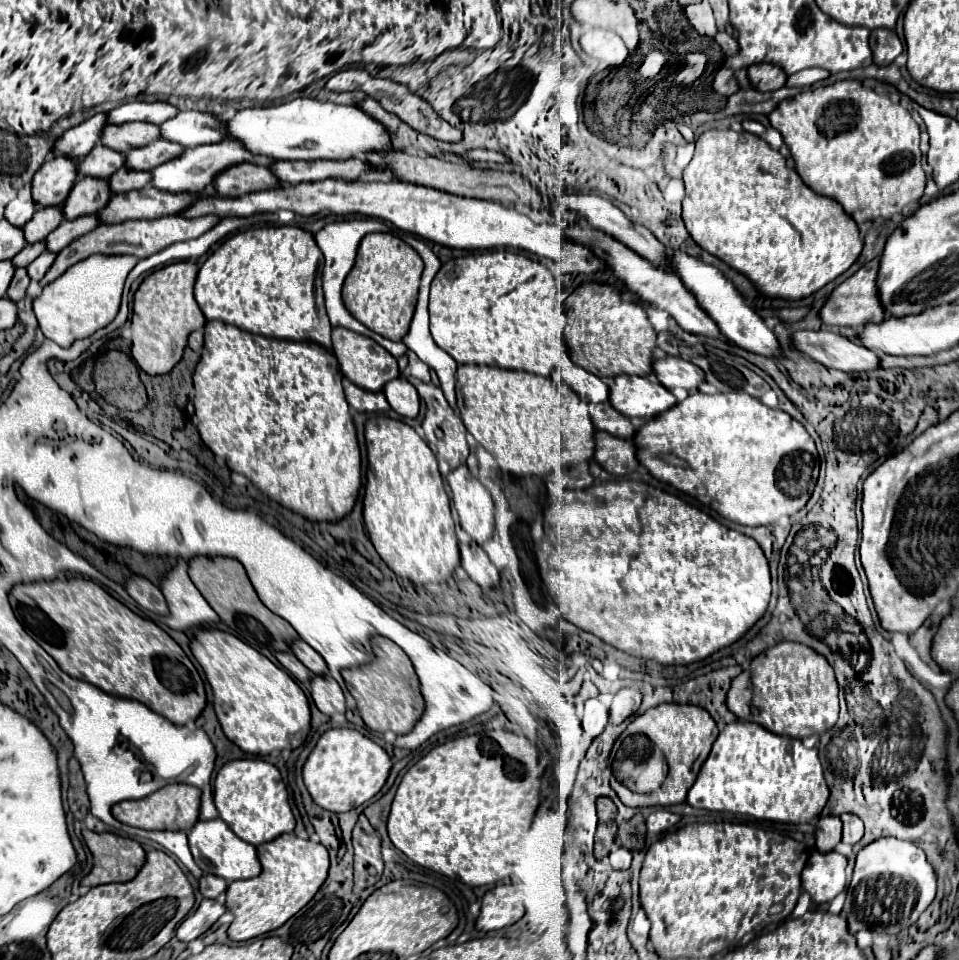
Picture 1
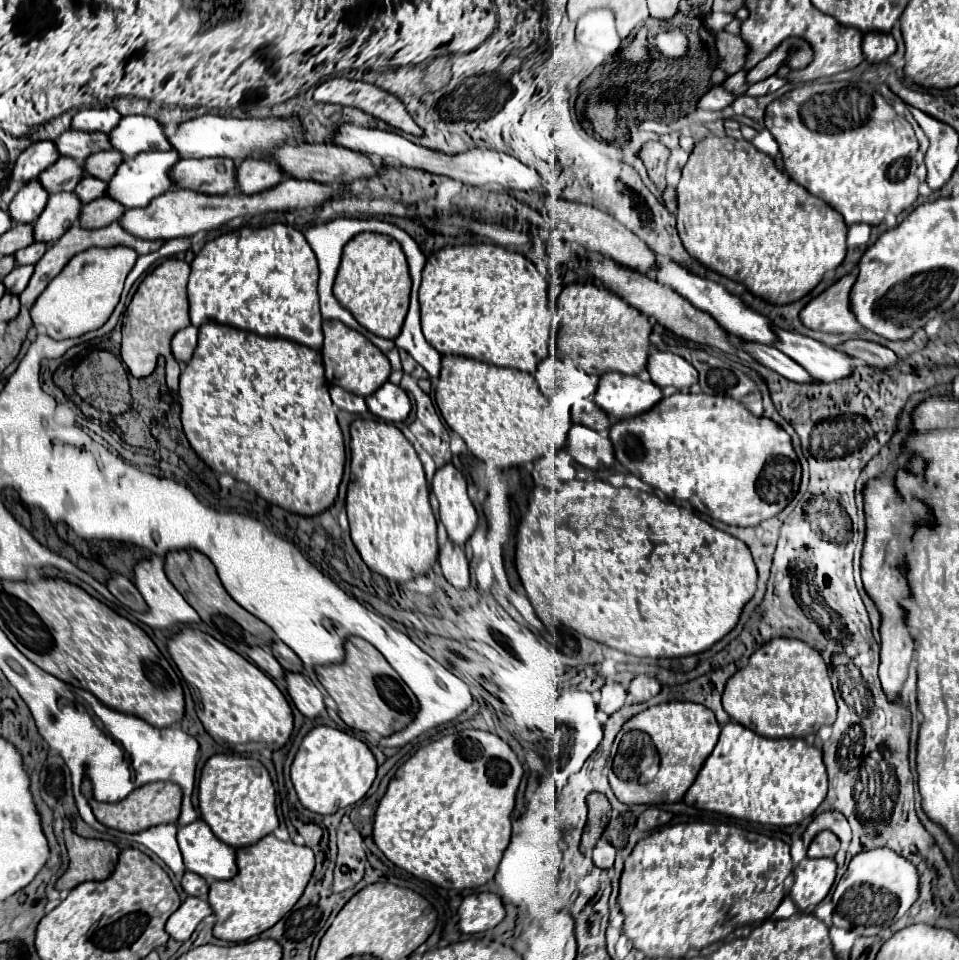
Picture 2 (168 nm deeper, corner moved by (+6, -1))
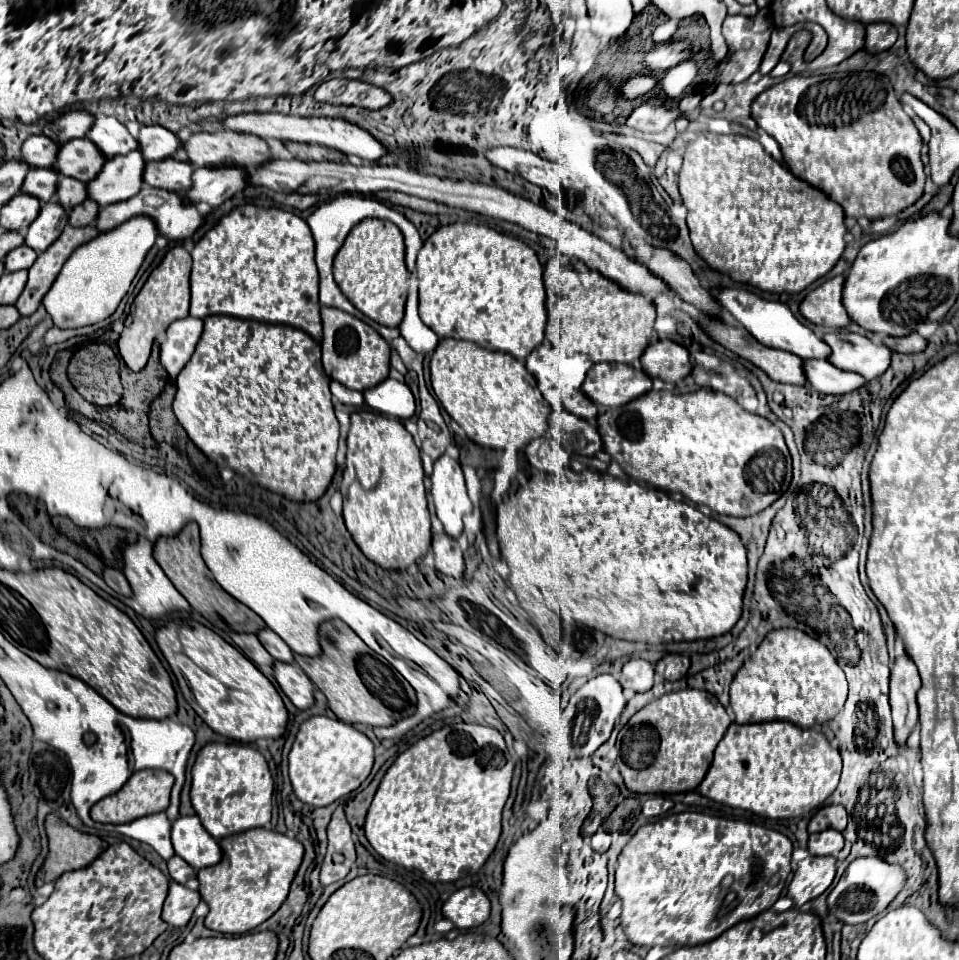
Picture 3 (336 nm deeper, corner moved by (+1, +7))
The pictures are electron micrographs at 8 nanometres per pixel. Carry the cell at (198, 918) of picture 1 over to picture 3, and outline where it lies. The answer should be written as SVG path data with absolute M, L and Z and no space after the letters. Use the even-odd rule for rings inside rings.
M169 880L167 898L163 902L163 920L171 926L183 928L193 916L193 910L197 908L199 902L201 896L197 890L189 890L187 886Z

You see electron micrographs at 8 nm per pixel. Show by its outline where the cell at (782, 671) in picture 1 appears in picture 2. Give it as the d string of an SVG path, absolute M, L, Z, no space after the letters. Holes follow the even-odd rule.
M774 638L760 650L756 650L749 660L744 668L727 681L722 694L723 708L731 719L768 738L806 738L808 734L816 734L820 726L832 724L836 720L834 690L830 684L826 662L818 654L818 650L804 644L802 640Z

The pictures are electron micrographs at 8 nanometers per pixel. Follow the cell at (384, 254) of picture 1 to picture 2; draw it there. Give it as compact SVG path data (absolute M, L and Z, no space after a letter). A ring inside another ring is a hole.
M364 232L354 236L342 254L342 264L334 284L334 296L372 334L394 340L400 334L410 300L410 272L400 244L384 234Z

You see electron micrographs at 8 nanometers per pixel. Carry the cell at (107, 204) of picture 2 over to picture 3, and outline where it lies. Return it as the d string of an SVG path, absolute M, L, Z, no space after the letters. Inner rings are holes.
M81 202L79 206L75 206L71 212L69 212L69 224L75 226L75 228L81 228L81 226L91 226L97 218L97 212L99 212L99 206L95 202Z

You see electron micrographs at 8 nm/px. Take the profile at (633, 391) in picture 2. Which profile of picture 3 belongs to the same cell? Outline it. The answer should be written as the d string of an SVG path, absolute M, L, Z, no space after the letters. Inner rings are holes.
M601 362L587 370L583 392L595 404L615 408L631 402L639 394L651 390L651 378L643 370L635 370L629 364Z

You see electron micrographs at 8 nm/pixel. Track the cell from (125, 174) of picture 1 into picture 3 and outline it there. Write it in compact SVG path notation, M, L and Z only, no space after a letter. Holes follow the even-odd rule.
M61 176L55 196L57 196L57 202L69 212L69 210L73 210L77 204L81 204L81 202L87 198L85 184L83 184L83 182L77 182L77 180L73 180L73 178Z

